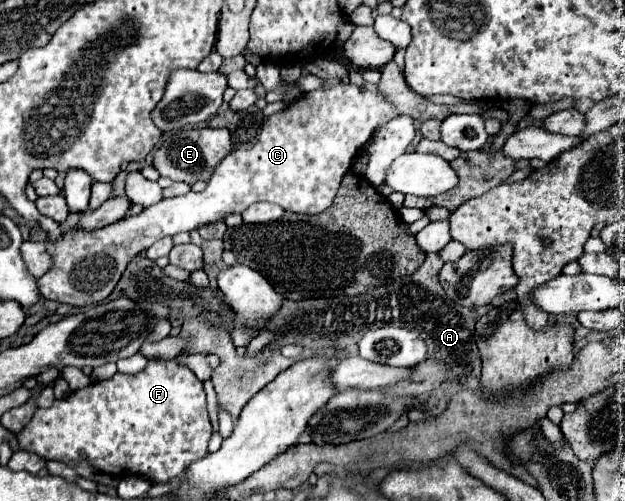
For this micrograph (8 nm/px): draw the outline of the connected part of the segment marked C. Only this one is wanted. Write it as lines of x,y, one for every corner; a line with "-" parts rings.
339,83
335,87
319,87
315,91
303,93
297,101
287,105
287,109
265,119
261,137
251,149
233,149
213,171
205,191
201,193
189,191
179,197
163,199
161,203
143,209
139,215
111,223
97,231
73,229
65,233
65,237
57,243
47,241
47,251
51,253
55,265
49,269
49,273
39,277
39,291
41,295
45,295
45,299
67,303
73,307
87,307
101,303
115,289
127,263
137,253
153,245
157,239
165,235
177,235
181,231
195,231
201,225
209,225
219,219
223,221
229,215
241,215
249,205
259,201
277,203
291,213
303,213
303,215
323,213
333,203
339,183
343,175
349,171
351,159
365,147
365,141
369,141
369,137
373,137
373,133
381,129
381,125
389,123
393,117
397,115
395,105
391,101
385,101
385,97
379,91
369,91
353,83

